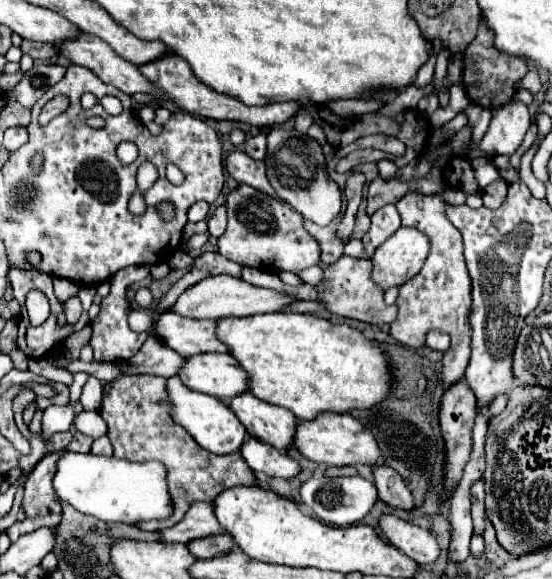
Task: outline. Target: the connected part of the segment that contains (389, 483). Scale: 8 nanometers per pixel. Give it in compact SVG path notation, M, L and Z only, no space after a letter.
M374 464L372 472L380 500L400 510L410 510L414 506L414 498L406 488L404 480L400 478L400 474L396 474L396 470L392 470L386 464Z

